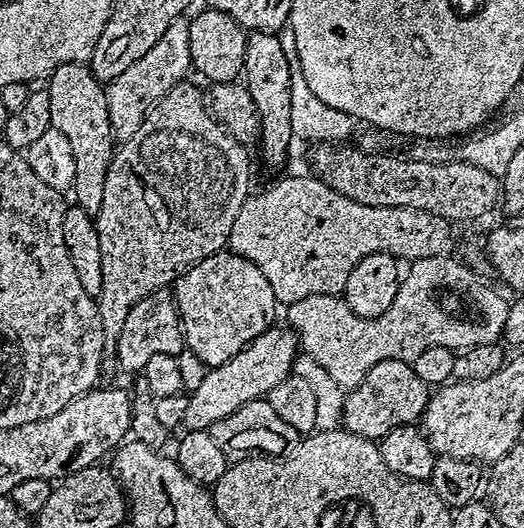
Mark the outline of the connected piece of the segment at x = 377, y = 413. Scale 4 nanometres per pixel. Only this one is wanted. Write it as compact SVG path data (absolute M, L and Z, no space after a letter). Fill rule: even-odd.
M388 359L376 363L356 388L344 398L341 424L350 433L370 440L381 438L396 426L417 422L430 399L430 387L416 374L408 361Z

